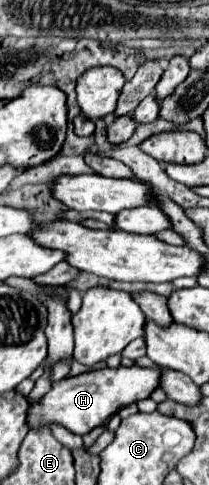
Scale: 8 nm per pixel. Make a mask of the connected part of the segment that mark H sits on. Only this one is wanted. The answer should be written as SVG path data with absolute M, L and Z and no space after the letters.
M138 365L118 367L118 369L96 369L84 375L68 377L52 383L52 389L40 399L40 403L30 405L28 425L50 425L60 423L76 435L90 433L94 427L106 425L106 421L130 403L138 403L152 395L160 381L160 369L144 369Z

